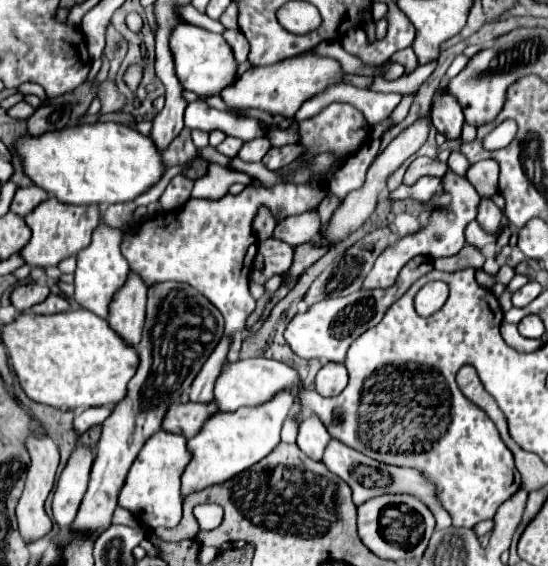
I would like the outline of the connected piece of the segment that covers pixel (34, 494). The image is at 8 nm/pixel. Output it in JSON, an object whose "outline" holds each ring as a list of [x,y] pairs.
{"outline":[[[42,435],[42,437],[30,437],[26,441],[26,447],[30,451],[30,457],[32,457],[32,465],[28,469],[28,477],[26,477],[26,489],[18,501],[18,507],[16,507],[16,515],[18,515],[18,525],[20,525],[20,535],[24,537],[26,543],[32,543],[36,539],[42,539],[44,535],[48,535],[52,531],[52,519],[48,517],[48,513],[44,511],[44,503],[54,487],[54,477],[56,477],[56,467],[58,467],[58,461],[60,461],[60,451],[58,451],[58,445],[48,437],[48,435]]]}

